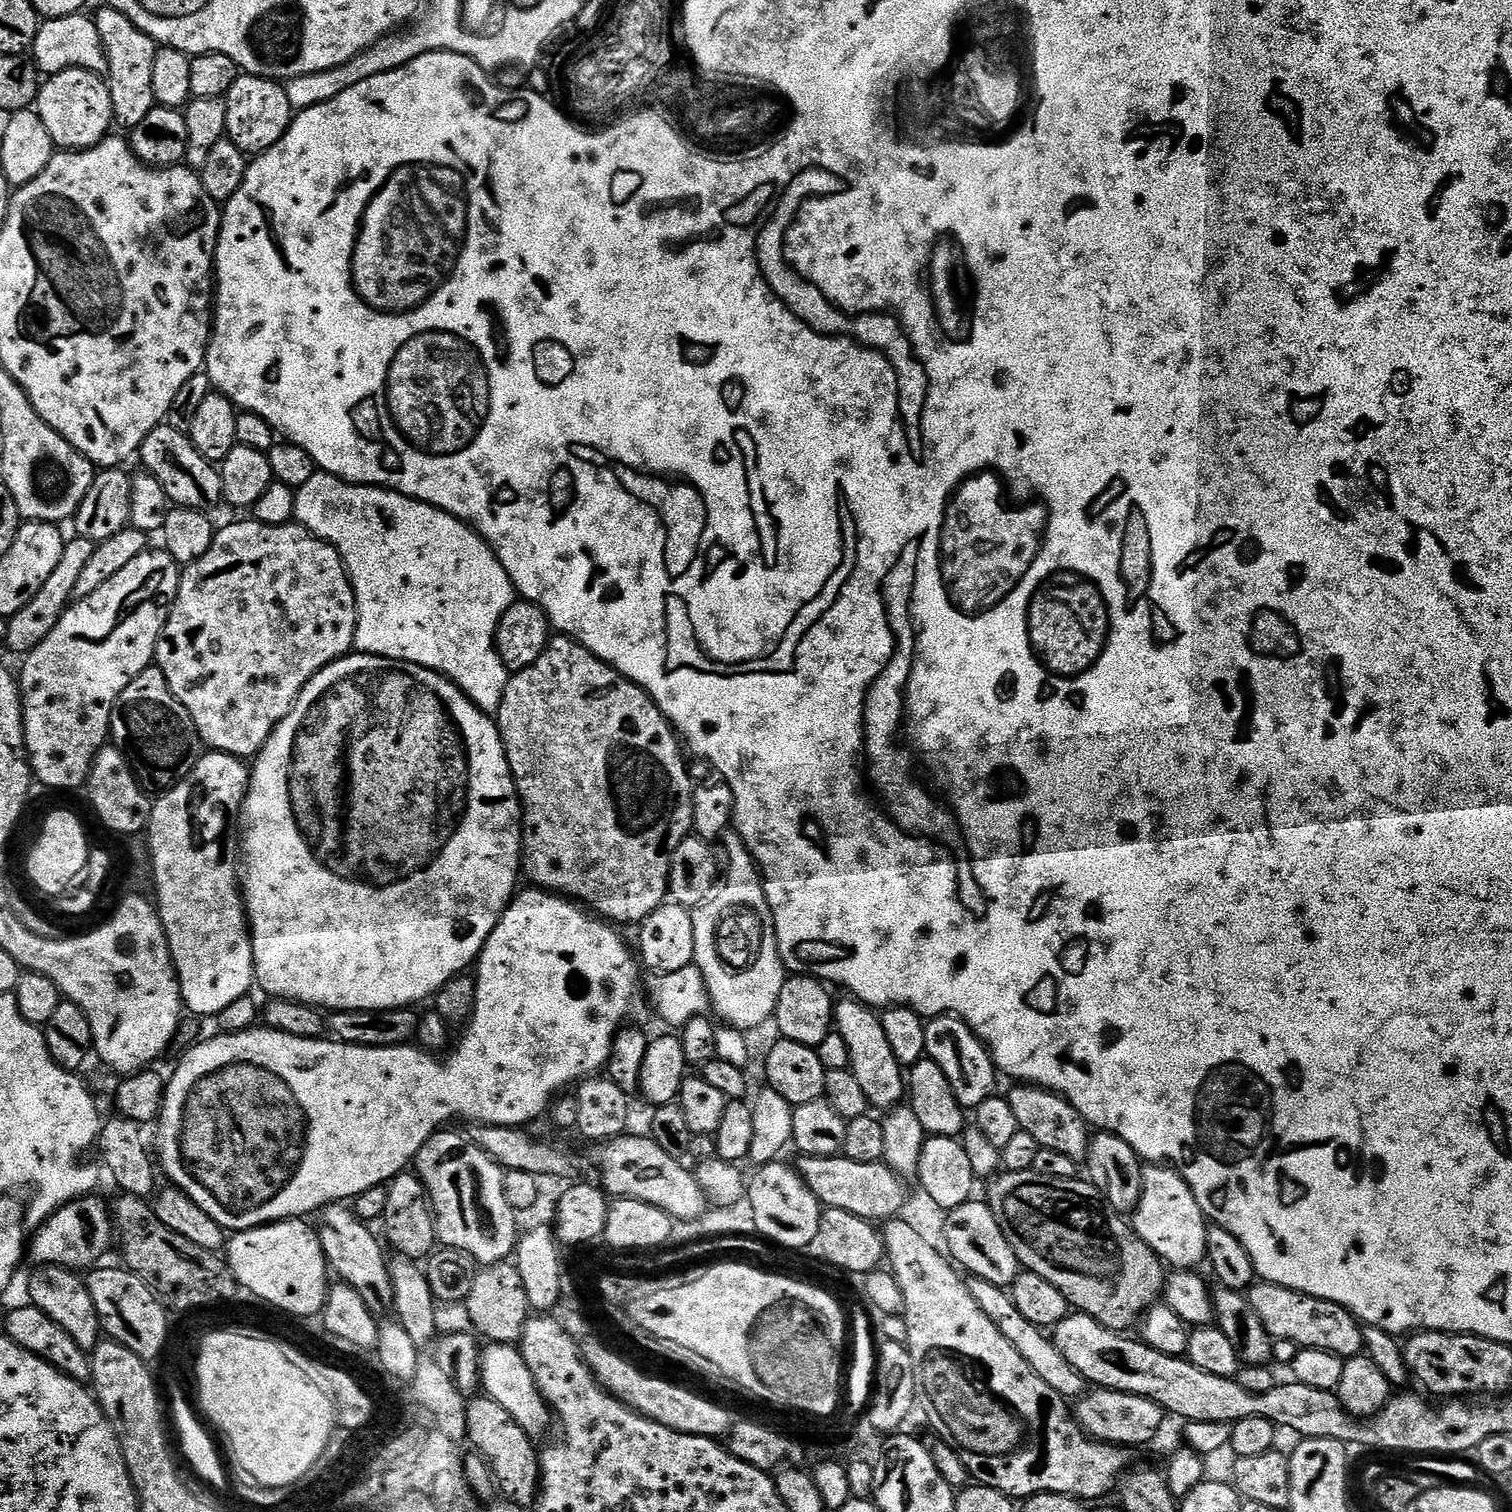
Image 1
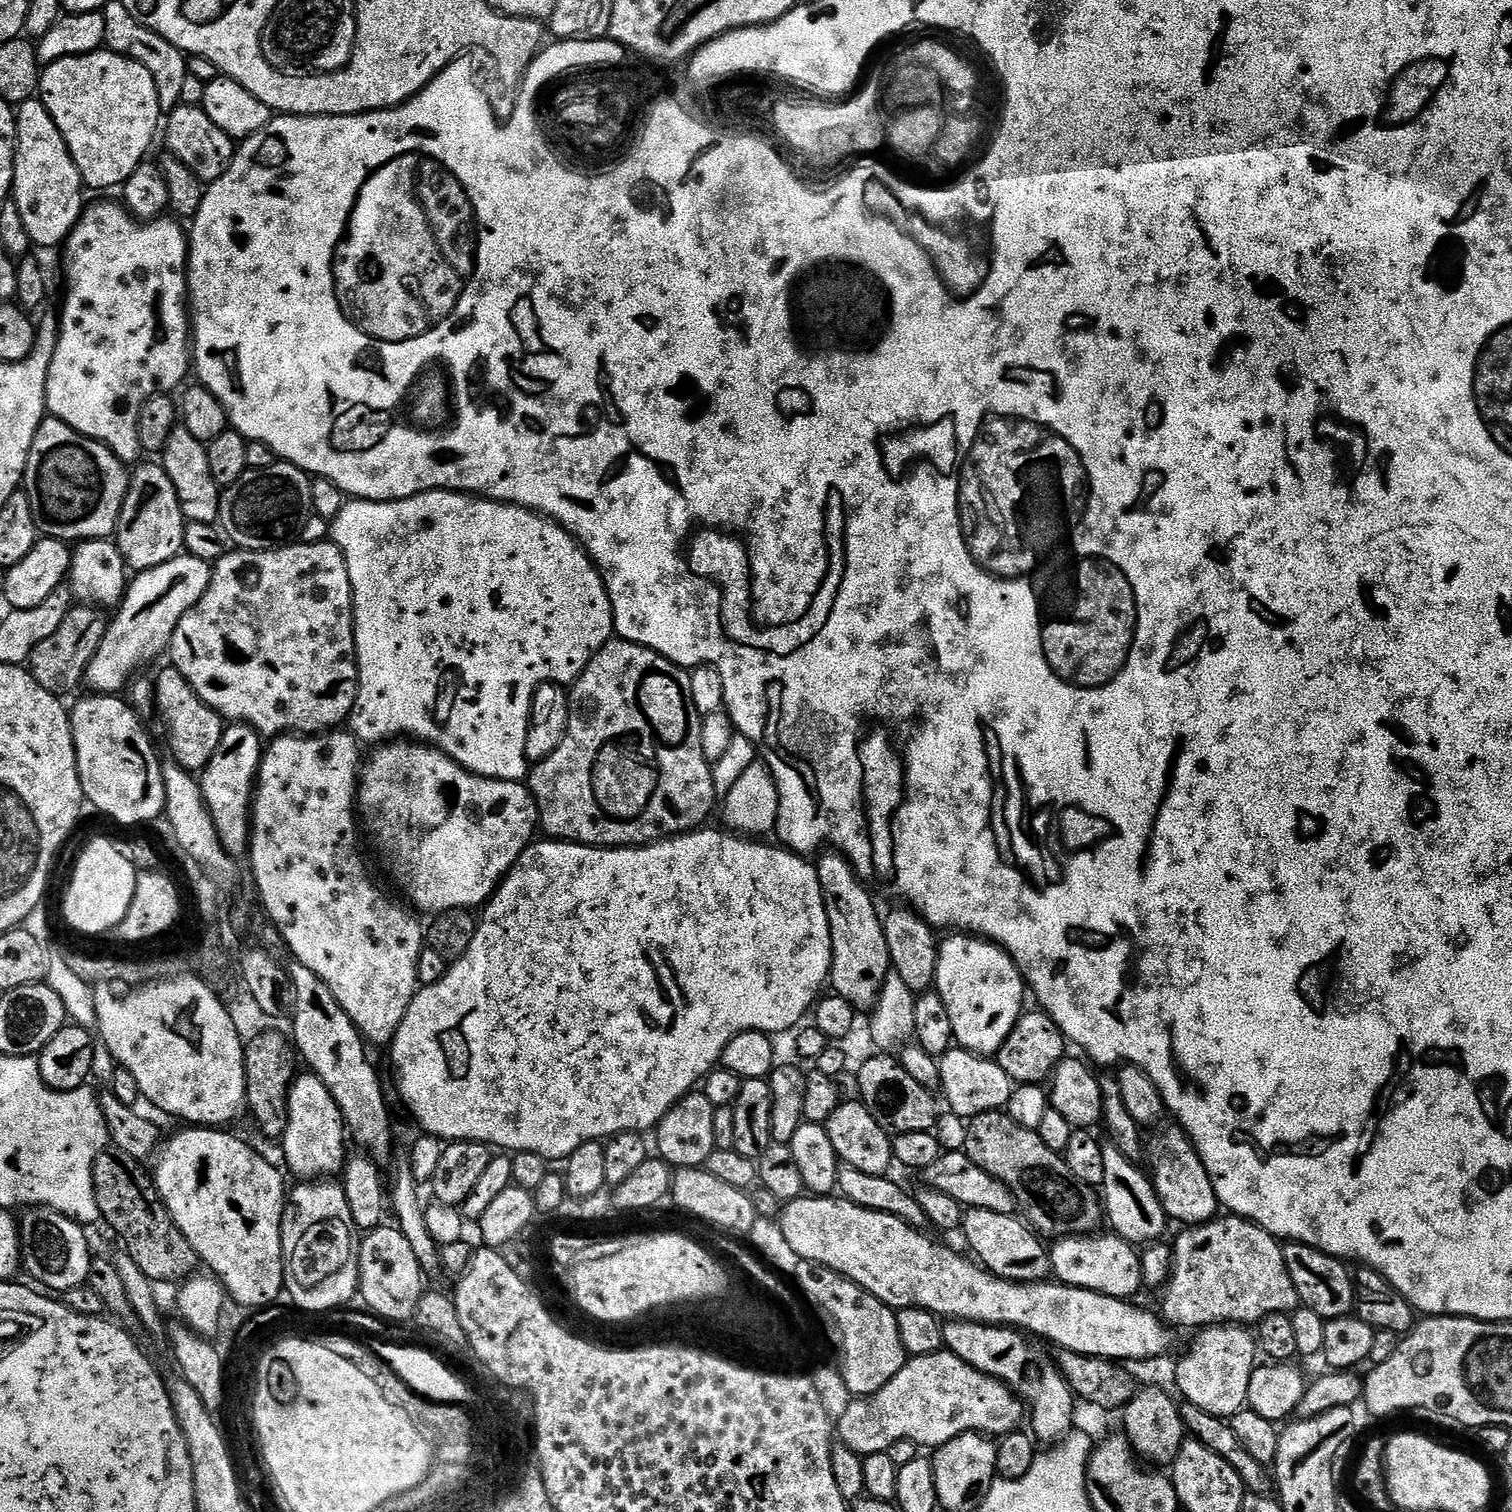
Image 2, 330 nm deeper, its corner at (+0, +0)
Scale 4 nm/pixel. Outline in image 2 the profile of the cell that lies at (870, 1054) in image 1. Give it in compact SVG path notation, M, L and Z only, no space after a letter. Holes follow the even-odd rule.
M828 850L821 860L815 861L818 882L822 886L824 905L826 906L826 918L830 922L830 942L832 943L832 974L830 977L830 988L835 995L846 998L852 1007L857 1010L875 1009L877 1000L880 999L880 991L884 983L888 981L893 971L889 947L886 944L886 934L883 933L884 921L882 912L876 909L872 901L869 885L857 877L852 865L845 857L835 850Z

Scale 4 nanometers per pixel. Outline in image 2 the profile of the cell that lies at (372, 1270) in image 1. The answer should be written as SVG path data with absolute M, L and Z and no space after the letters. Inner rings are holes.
M315 1074L297 1075L292 1082L292 1089L288 1092L288 1125L282 1137L284 1143L284 1160L288 1163L287 1171L294 1175L300 1176L305 1181L312 1182L317 1178L332 1178L332 1176L341 1171L346 1163L346 1155L344 1156L344 1136L346 1140L346 1125L344 1123L344 1115L340 1113L340 1108L330 1090L326 1088L322 1082L322 1078L318 1078Z

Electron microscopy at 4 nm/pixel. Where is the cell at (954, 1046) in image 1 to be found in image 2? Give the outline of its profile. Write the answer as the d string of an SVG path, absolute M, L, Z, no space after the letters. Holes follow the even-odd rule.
M948 934L948 936L939 941L939 952L937 954L936 974L934 981L934 990L942 998L942 1002L946 1004L946 1014L950 1014L950 1026L952 1027L953 1041L959 1047L964 1048L967 1052L973 1052L975 1056L987 1056L989 1058L995 1057L999 1053L1000 1048L1006 1042L1006 1038L1010 1038L1010 1030L1014 1030L1014 1026L1020 1021L1022 1013L1025 1011L1024 992L1026 996L1026 985L1024 983L1024 976L1018 970L1018 966L1010 958L1010 954L1004 948L999 948L987 938L981 938L971 934Z

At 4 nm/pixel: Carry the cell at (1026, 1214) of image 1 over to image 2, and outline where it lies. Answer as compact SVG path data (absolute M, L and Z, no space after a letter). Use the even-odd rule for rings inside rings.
M1007 1111L987 1112L971 1117L964 1151L986 1174L998 1178L1016 1199L1029 1228L1041 1237L1086 1236L1102 1224L1102 1200L1097 1189L1086 1186L1070 1174L1061 1153L1050 1150L1036 1130L1018 1126Z

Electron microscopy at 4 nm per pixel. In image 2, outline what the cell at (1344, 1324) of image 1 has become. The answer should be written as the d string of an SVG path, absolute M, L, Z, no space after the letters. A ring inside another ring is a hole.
M1224 1214L1207 1224L1185 1227L1181 1232L1184 1233L1174 1243L1171 1277L1162 1292L1164 1301L1158 1307L1165 1324L1176 1330L1203 1330L1221 1324L1255 1326L1270 1314L1292 1314L1301 1307L1298 1290L1294 1290L1294 1282L1290 1282L1290 1270L1286 1270L1281 1241L1252 1221Z

